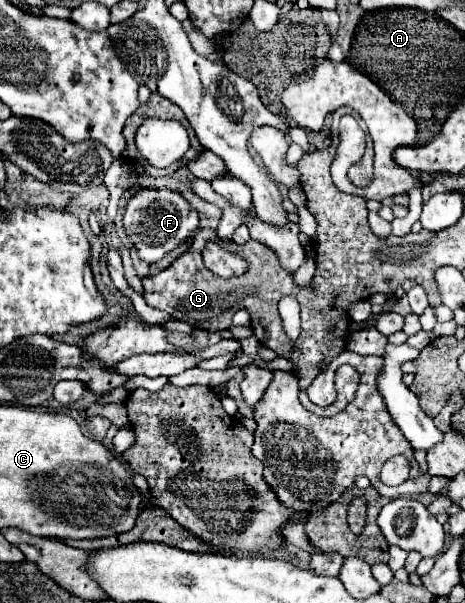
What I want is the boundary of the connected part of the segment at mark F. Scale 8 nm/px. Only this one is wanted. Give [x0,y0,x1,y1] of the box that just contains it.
[123,187,199,263]

